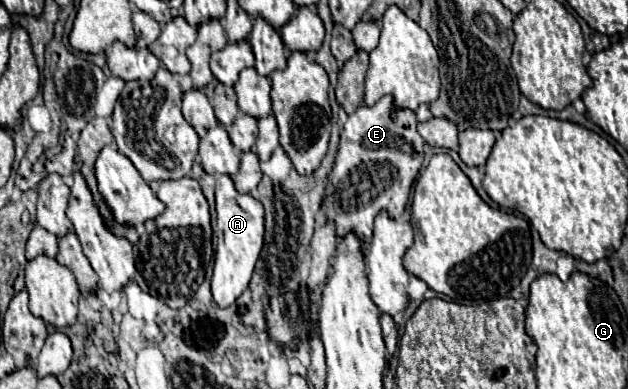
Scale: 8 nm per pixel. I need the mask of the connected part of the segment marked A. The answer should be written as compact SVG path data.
M215 175L215 201L217 201L217 249L215 267L211 277L211 293L219 307L229 307L247 289L255 263L264 242L265 220L261 201L253 195L243 195L235 189L229 175Z

